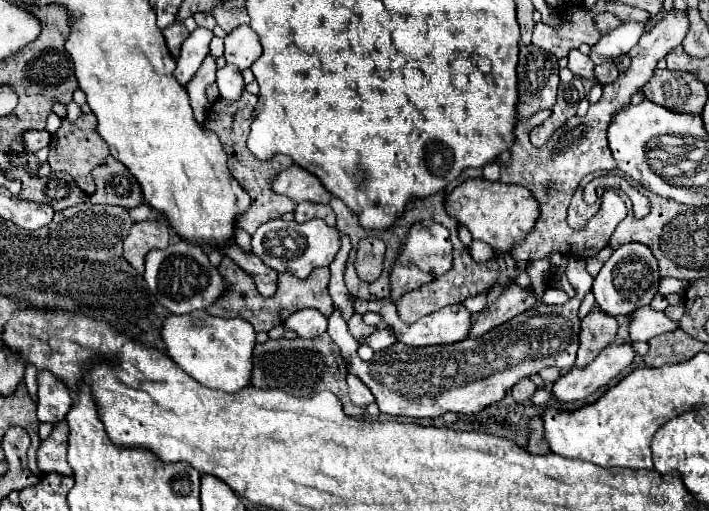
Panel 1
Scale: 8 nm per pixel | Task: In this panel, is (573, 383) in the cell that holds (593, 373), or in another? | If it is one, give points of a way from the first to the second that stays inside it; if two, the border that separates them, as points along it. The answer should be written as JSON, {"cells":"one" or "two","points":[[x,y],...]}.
{"cells":"one","points":[[581,379]]}

